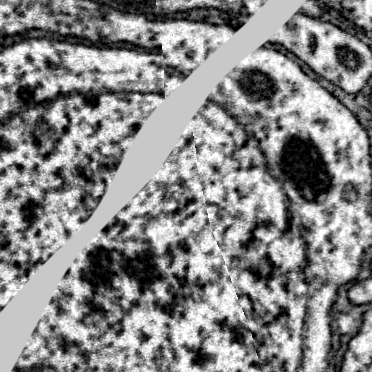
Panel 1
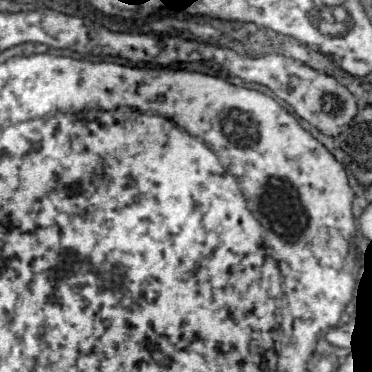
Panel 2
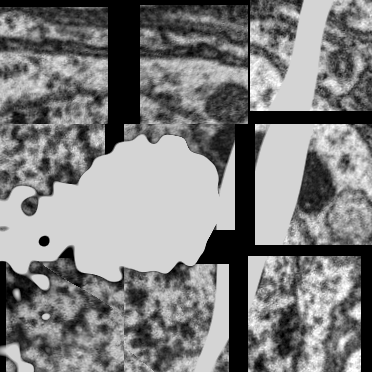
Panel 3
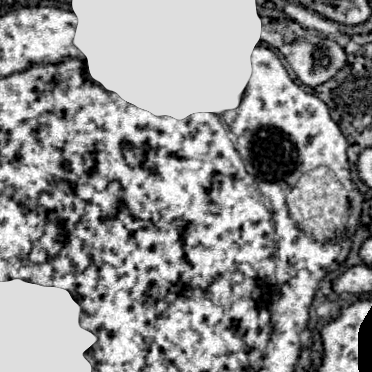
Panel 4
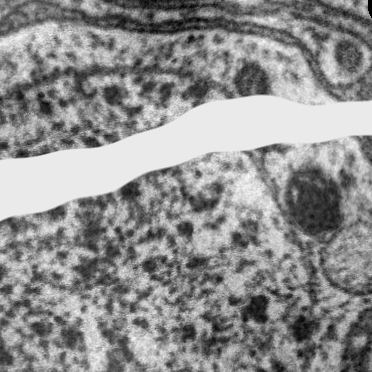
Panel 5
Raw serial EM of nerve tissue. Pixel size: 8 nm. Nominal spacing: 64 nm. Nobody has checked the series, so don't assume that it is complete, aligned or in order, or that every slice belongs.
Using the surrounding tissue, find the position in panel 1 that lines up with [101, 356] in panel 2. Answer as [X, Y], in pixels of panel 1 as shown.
[146, 362]

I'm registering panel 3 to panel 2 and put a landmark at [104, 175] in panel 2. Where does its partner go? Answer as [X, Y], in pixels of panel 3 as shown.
[64, 141]

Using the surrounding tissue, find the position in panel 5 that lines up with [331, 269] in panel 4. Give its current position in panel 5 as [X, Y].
[368, 305]

